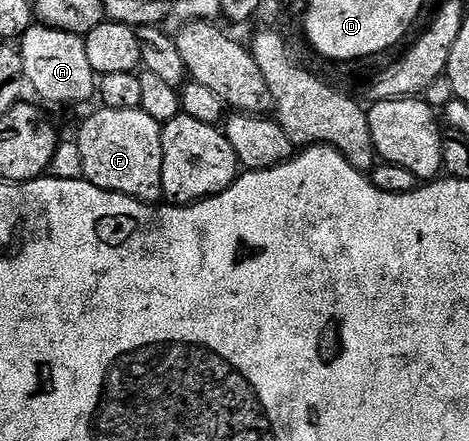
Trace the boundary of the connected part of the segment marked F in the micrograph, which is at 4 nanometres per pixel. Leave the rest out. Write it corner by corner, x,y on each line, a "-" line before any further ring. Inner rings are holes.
98,109
79,127
77,142
81,149
83,178
97,189
128,195
143,203
158,204
163,199
163,128
156,119
149,117
142,109

